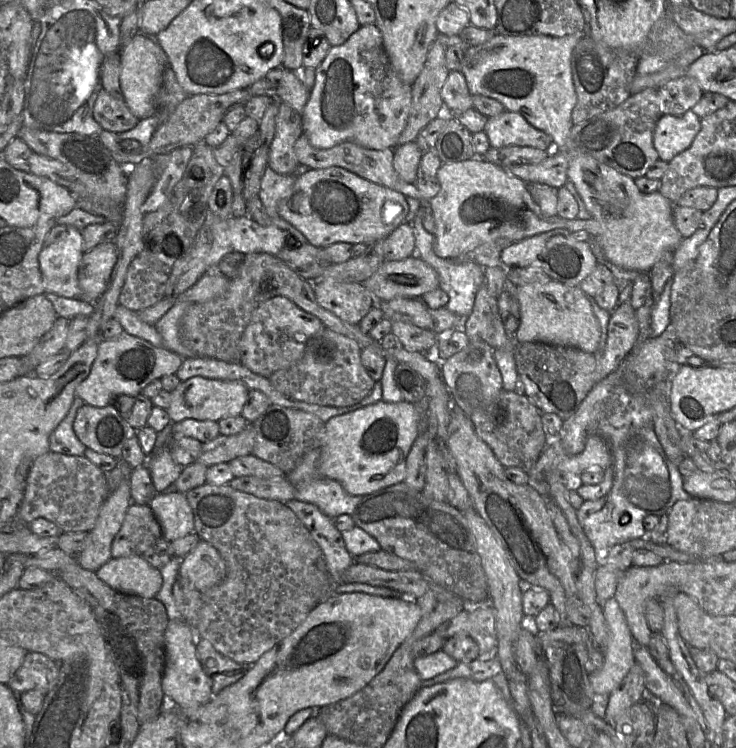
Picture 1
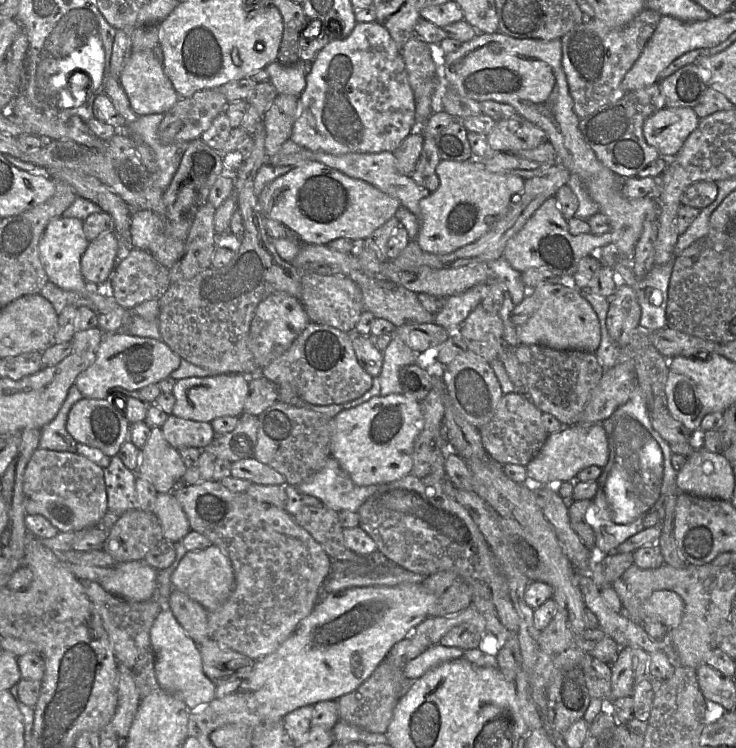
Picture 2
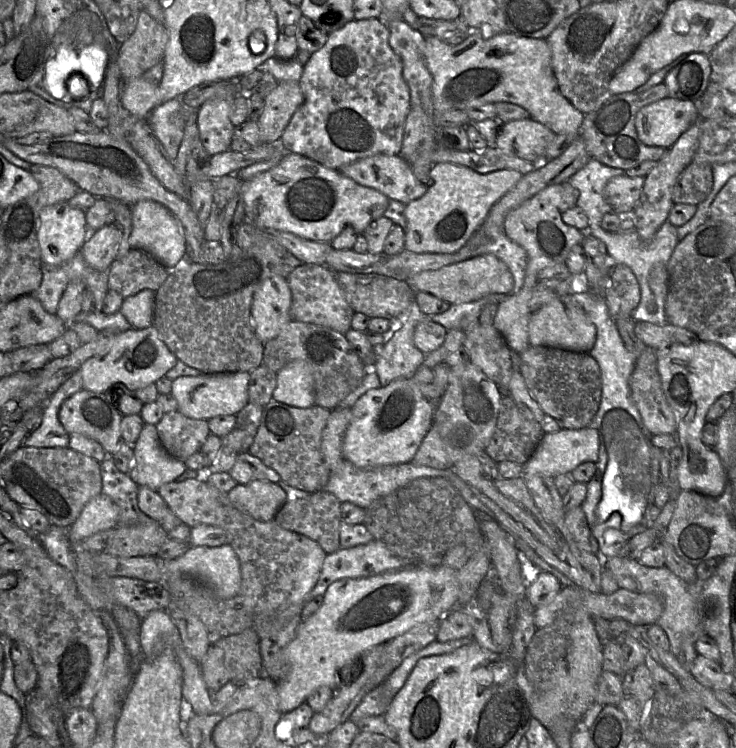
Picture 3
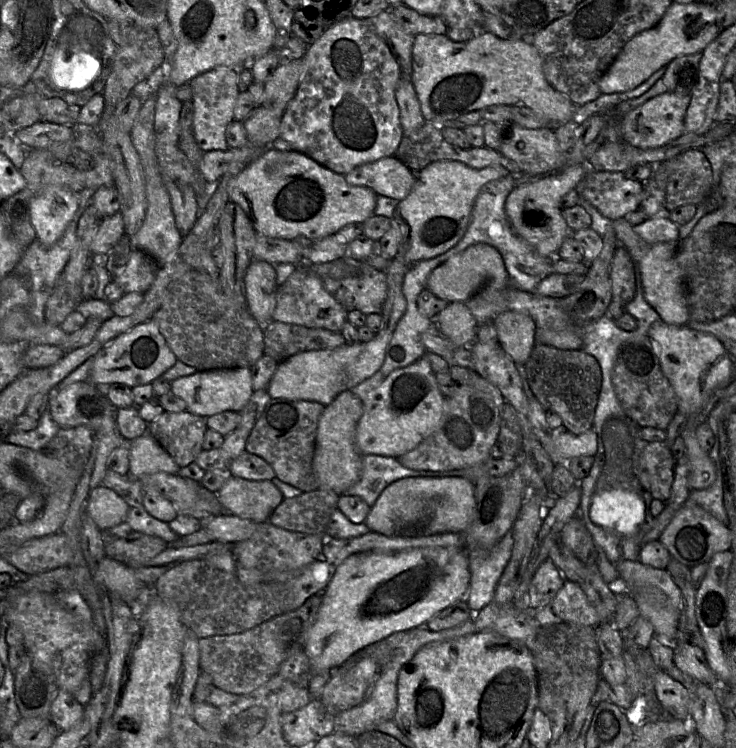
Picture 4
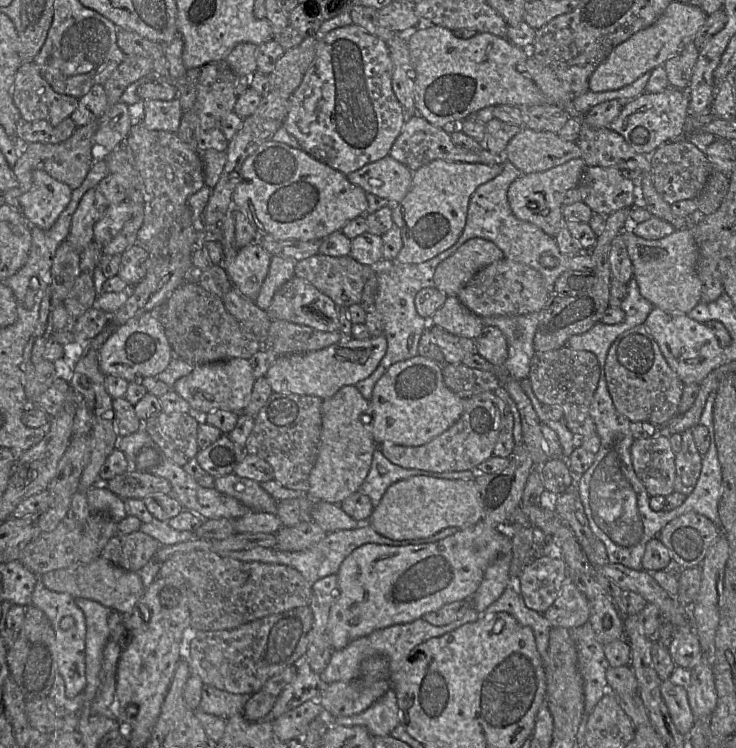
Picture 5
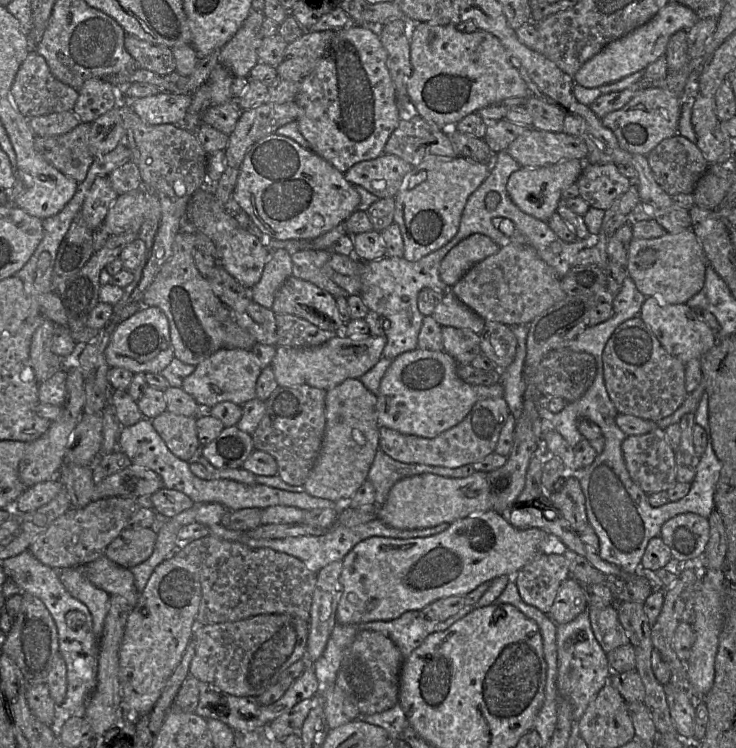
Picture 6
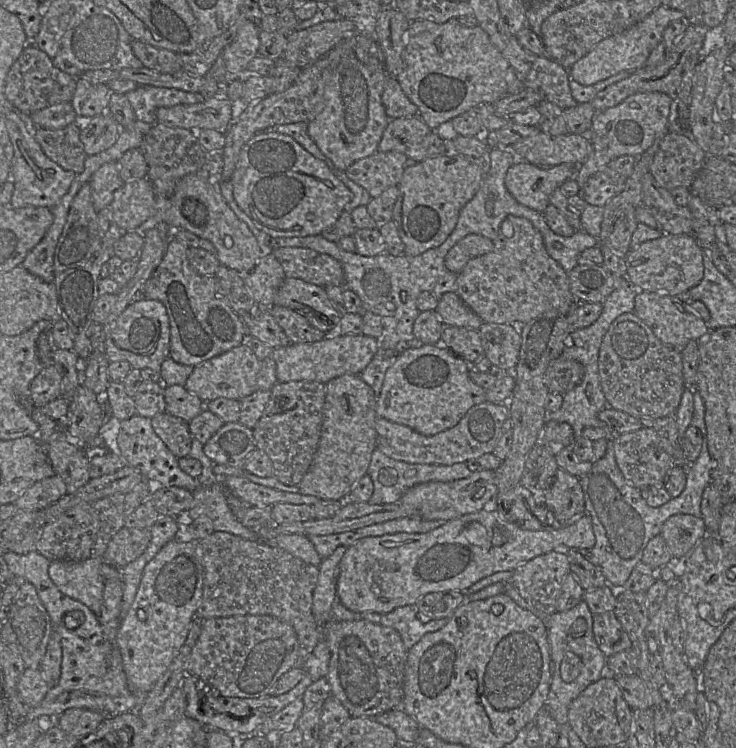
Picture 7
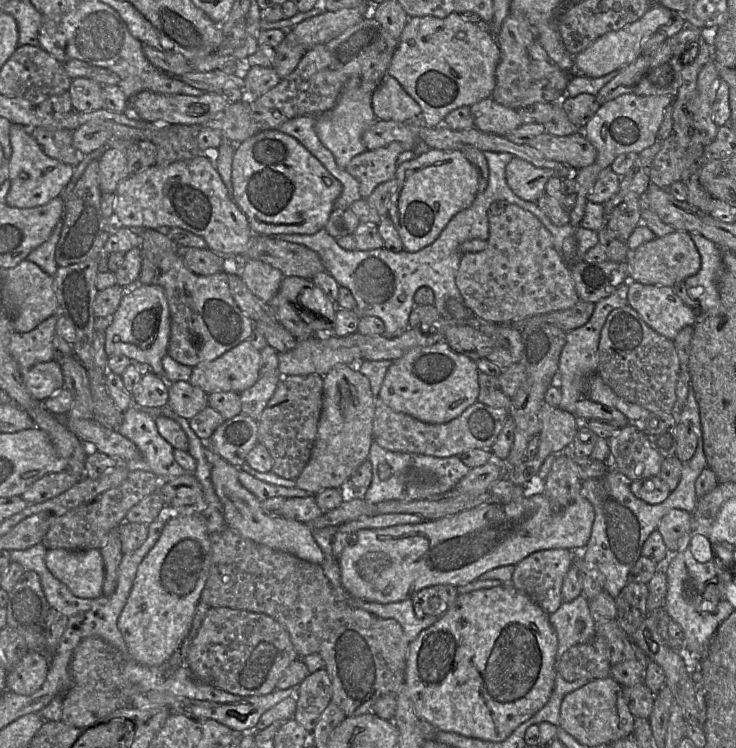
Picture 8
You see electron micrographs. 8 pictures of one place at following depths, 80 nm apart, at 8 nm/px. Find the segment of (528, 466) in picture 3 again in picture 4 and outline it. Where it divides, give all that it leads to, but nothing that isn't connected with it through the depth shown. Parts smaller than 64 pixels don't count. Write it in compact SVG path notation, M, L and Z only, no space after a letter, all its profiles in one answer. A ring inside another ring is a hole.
M562 424L552 430L552 441L545 446L545 450L555 463L567 462L578 456L595 456L598 440L594 429L575 435L567 431Z

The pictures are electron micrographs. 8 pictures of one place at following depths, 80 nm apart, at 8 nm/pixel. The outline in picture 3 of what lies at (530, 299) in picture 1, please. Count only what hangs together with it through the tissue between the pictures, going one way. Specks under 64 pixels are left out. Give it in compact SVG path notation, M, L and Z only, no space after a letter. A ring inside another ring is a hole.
M572 294L555 298L532 313L528 333L531 346L547 346L573 352L589 353L596 342L596 327Z

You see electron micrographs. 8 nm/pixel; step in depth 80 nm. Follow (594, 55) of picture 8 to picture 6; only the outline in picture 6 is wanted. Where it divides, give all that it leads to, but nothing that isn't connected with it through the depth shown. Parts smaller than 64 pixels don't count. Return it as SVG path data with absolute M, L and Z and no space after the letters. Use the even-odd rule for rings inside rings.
M669 2L646 24L606 45L581 66L573 79L575 83L586 88L596 88L621 80L634 72L645 70L649 64L665 55L668 41L674 33L680 30L688 31L699 20L690 8Z

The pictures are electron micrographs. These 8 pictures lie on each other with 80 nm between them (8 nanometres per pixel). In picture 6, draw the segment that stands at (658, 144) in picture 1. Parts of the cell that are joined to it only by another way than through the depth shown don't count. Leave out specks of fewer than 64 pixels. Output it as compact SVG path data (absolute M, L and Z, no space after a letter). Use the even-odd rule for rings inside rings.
M648 88L638 92L621 109L605 115L601 121L615 134L623 150L648 156L662 140L678 134L682 103L682 96L661 88Z

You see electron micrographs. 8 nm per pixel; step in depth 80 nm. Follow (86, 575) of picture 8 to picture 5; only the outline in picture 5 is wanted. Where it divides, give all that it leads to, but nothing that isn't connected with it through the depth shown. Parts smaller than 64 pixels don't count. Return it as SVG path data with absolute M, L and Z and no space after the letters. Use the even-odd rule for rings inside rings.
M74 598L74 600L86 618L86 687L80 710L88 710L100 685L103 649L110 638L108 620L111 609L85 598Z

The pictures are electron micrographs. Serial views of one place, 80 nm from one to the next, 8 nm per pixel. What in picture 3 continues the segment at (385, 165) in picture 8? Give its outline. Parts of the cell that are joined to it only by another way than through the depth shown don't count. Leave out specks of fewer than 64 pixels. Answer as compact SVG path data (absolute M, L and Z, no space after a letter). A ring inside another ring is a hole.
M376 154L344 165L338 171L403 204L422 197L428 188L414 176L412 167L400 155Z

